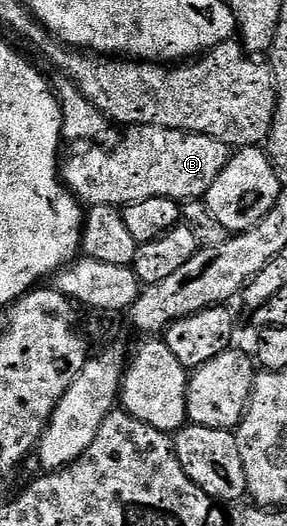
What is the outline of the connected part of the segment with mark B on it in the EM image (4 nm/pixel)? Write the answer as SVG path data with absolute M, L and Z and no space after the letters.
M137 127L128 130L128 135L116 145L112 151L95 151L99 149L87 149L84 155L75 155L71 160L64 162L61 167L61 178L68 191L79 200L80 204L86 205L88 208L100 207L101 205L109 205L110 207L118 207L120 209L128 207L130 203L136 203L137 201L149 201L153 197L165 197L166 199L174 199L176 201L190 201L190 200L202 200L206 192L213 185L213 181L216 181L217 177L220 177L223 171L228 170L229 164L227 163L233 155L232 148L224 145L221 141L217 141L213 137L205 137L204 135L188 135L181 131L174 131L173 129L165 129L164 127Z

